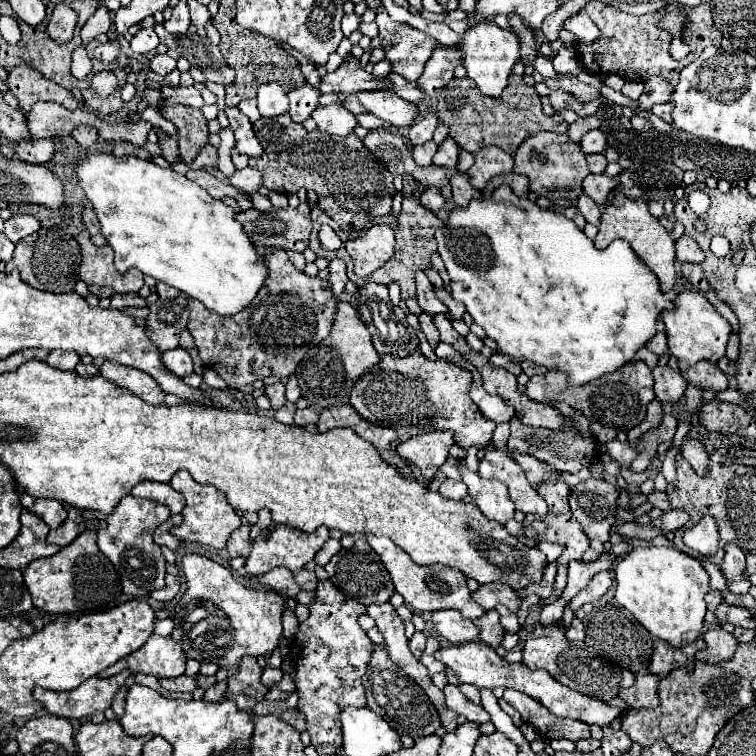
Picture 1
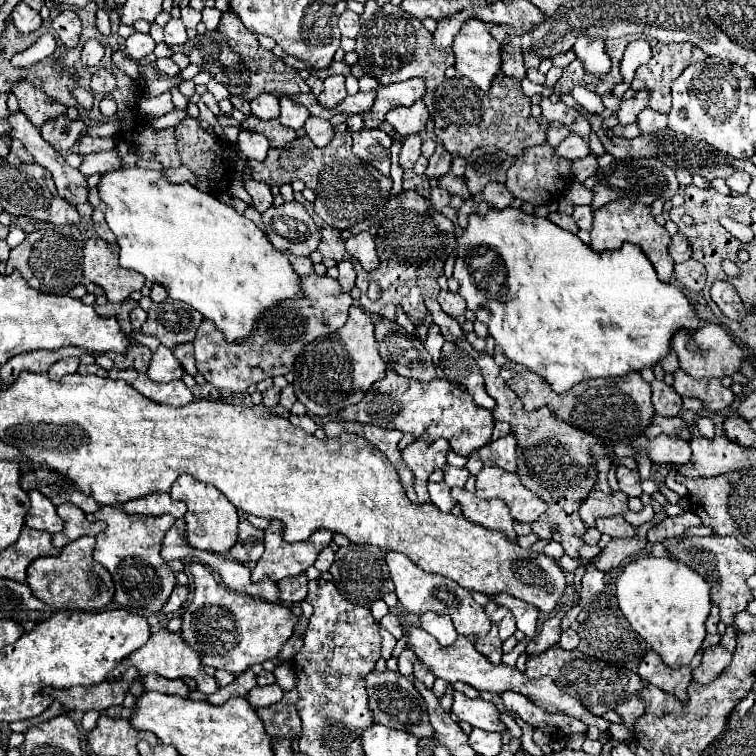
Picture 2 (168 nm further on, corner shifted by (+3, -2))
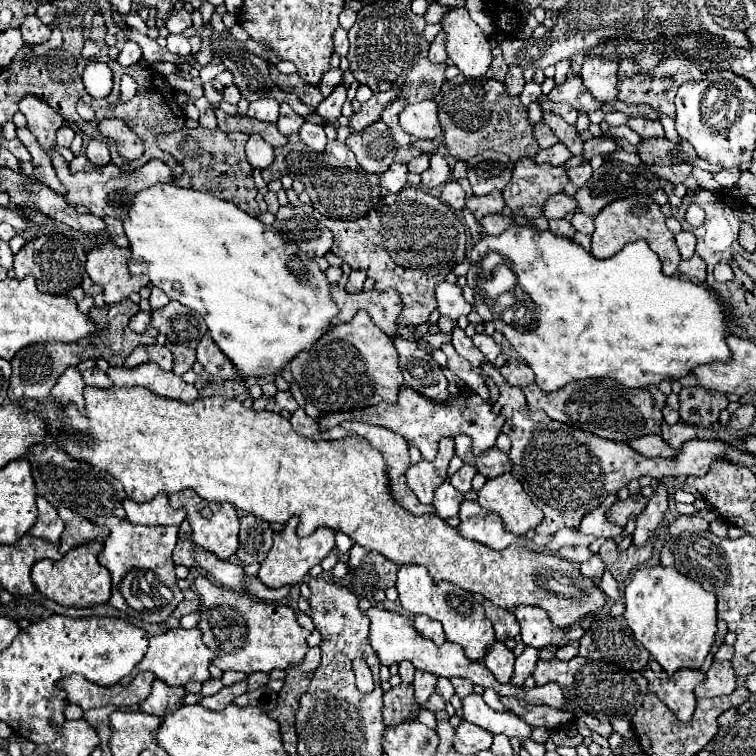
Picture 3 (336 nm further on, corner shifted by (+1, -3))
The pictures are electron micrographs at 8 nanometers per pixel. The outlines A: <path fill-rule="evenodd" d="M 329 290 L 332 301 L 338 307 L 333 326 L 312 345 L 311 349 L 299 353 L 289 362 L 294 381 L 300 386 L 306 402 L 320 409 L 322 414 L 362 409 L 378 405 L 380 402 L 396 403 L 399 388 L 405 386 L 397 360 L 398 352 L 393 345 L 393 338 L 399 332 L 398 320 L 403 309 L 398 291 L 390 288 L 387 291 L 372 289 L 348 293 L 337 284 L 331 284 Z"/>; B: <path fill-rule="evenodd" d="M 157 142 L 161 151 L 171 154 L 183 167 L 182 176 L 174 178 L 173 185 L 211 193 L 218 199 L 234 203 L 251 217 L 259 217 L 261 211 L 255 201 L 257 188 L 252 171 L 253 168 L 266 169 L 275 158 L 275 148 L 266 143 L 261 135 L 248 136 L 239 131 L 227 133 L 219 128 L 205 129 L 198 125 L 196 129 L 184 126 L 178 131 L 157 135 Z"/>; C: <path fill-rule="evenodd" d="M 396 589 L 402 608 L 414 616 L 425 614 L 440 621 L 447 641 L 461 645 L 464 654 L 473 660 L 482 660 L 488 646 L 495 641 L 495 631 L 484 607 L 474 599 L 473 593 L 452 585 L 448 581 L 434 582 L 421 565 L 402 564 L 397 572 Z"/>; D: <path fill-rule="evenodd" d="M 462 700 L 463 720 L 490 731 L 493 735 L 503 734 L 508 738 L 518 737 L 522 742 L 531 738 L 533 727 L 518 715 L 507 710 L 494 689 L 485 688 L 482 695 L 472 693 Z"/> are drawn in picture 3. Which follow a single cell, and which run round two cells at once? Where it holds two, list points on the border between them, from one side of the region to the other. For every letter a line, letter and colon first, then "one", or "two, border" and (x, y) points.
A: two, border (333, 324), (347, 322), (359, 310), (363, 309), (371, 320), (392, 338)
B: two, border (249, 136), (244, 145), (244, 152), (247, 161), (253, 167)
C: one
D: two, border (482, 695), (481, 698), (494, 709), (506, 710)

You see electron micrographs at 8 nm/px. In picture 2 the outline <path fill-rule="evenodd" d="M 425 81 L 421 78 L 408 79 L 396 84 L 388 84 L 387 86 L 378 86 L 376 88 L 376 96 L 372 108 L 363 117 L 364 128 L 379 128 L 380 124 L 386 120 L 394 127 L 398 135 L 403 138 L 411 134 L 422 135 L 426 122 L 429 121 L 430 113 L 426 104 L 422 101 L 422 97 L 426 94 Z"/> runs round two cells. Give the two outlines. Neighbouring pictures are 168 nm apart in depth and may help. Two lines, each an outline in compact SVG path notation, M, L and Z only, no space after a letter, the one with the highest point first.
M421 78L408 79L396 84L378 86L372 108L363 117L364 128L379 128L386 113L397 106L408 107L426 94L425 81Z
M420 99L408 107L397 106L397 108L388 111L385 120L403 138L411 134L422 135L426 128L426 122L430 118L428 111L426 104Z

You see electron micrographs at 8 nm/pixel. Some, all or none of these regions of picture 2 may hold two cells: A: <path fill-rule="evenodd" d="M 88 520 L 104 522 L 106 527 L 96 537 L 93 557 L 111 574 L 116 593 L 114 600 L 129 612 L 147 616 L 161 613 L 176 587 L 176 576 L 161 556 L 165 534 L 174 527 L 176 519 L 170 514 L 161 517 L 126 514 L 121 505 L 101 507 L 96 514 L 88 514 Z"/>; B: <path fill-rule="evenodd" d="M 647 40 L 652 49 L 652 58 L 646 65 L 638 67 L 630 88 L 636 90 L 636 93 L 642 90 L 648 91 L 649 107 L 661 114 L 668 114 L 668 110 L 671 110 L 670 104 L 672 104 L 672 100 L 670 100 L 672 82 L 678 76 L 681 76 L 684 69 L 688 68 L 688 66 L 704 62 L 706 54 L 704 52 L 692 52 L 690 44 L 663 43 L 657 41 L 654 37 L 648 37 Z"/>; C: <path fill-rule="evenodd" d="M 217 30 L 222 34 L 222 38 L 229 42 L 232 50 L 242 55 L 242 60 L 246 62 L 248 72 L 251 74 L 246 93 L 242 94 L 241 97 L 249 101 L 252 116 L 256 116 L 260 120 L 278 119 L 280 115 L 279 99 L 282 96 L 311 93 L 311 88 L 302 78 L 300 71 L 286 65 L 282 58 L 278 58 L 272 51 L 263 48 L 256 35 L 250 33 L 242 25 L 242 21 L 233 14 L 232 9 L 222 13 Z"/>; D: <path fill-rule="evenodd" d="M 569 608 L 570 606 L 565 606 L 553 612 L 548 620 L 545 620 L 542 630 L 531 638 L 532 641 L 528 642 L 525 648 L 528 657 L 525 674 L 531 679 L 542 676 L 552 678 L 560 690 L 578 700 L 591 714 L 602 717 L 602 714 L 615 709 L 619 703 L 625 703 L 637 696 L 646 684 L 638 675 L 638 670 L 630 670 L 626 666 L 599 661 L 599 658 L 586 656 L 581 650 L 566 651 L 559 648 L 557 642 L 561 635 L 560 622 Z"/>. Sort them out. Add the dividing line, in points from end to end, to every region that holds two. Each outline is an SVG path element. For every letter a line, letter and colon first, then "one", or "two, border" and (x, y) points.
A: one
B: one
C: two, border (279, 98), (272, 93), (265, 92), (260, 93), (249, 101)
D: two, border (556, 645), (552, 645), (543, 652), (528, 657)

